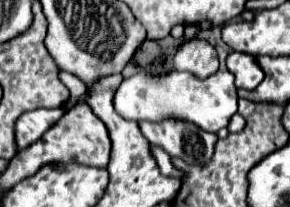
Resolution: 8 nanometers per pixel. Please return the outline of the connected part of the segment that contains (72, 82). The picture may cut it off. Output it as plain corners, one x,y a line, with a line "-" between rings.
61,71
61,81
63,81
63,83
69,87
69,91
71,91
71,97
69,97
69,101
67,101
67,107
73,107
75,101
77,101
77,97
85,93
87,85
85,85
79,77
73,77
71,73
65,73
65,71

